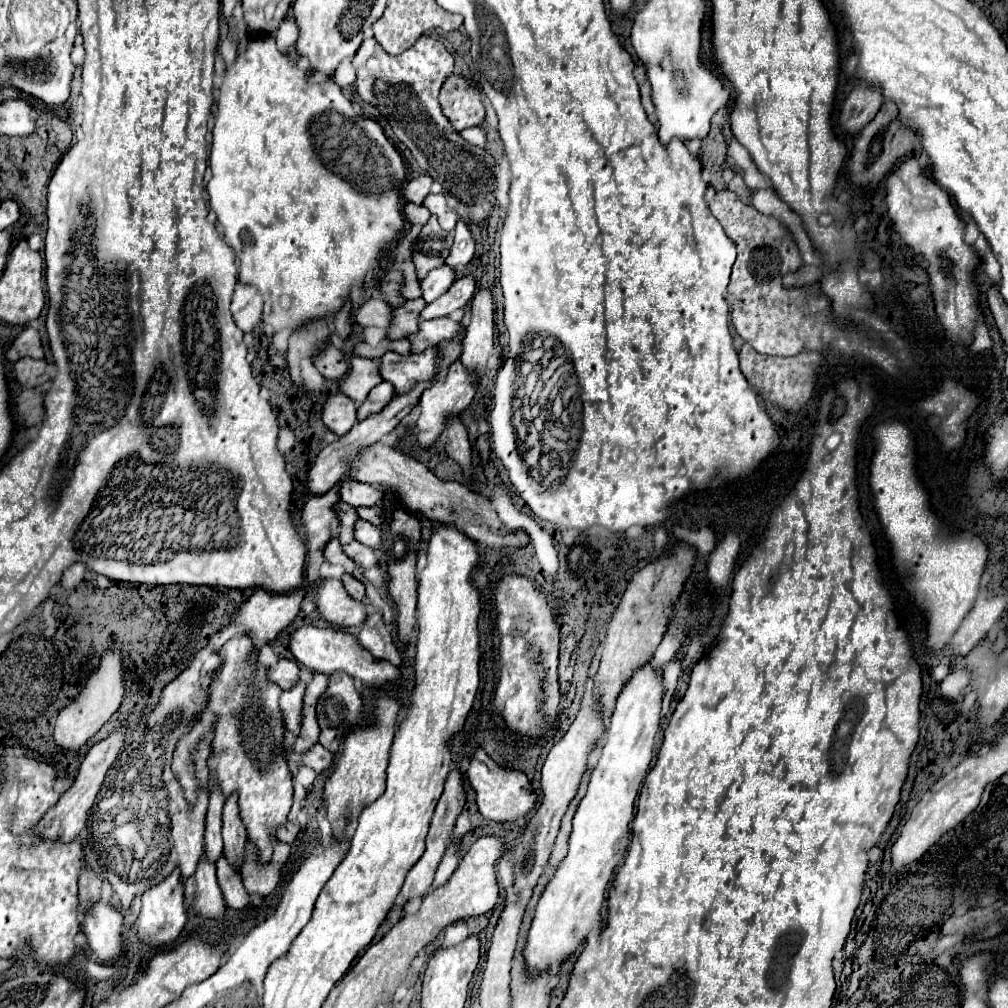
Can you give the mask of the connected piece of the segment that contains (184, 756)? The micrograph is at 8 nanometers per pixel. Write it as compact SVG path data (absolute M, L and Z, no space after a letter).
M246 636L232 638L230 642L224 644L220 654L224 658L224 666L220 668L220 674L212 682L210 702L206 706L208 710L204 710L200 724L196 724L178 742L172 770L180 778L180 784L184 786L186 800L194 802L198 786L196 786L190 750L192 746L196 746L196 742L208 730L208 726L214 724L216 736L212 740L212 756L208 760L210 776L214 776L216 772L216 778L224 788L224 796L232 794L234 790L240 792L238 806L248 838L258 846L260 860L268 862L272 856L270 836L276 834L278 824L286 822L286 816L292 806L292 776L284 760L284 750L282 750L284 722L278 708L278 698L282 690L276 684L268 682L266 666L262 666L260 662L254 664L248 662L248 656L252 654L250 638Z

